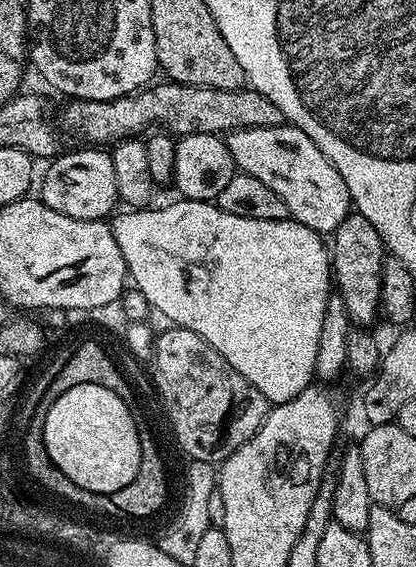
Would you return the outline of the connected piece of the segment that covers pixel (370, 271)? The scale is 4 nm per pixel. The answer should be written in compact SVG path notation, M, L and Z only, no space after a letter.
M350 212L343 224L339 224L339 228L331 235L331 274L335 279L336 289L347 304L350 319L358 327L372 327L373 317L379 314L381 269L386 257L387 251L381 243L379 232L375 232L371 220L361 214Z

